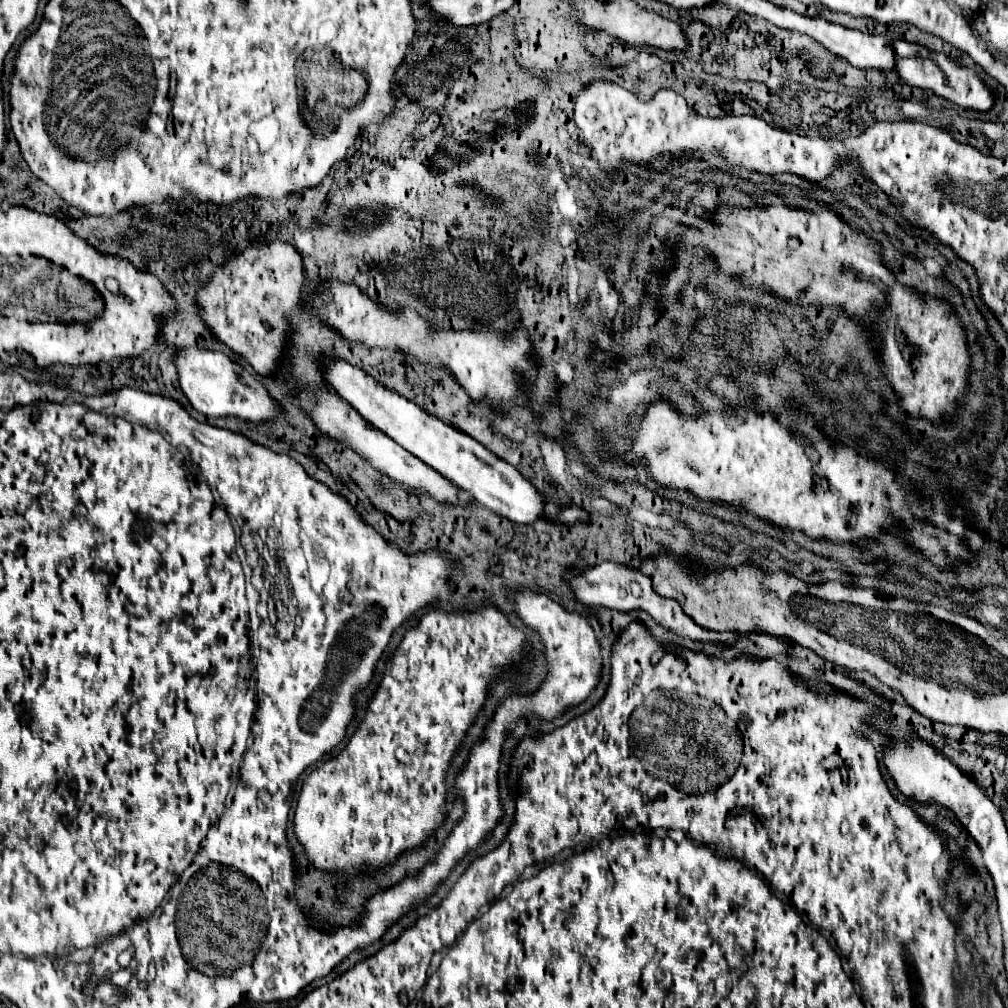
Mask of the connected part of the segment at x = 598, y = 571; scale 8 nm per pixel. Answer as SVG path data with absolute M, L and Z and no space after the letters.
M601 562L601 564L593 566L593 568L585 568L585 572L581 572L581 576L569 576L569 572L565 572L565 586L573 594L573 598L579 600L585 606L601 606L601 608L621 610L621 612L629 612L629 610L635 610L635 608L645 610L655 618L657 624L661 624L667 630L673 630L681 638L707 640L707 642L725 642L725 644L731 644L735 640L735 634L713 632L713 630L701 628L699 624L695 624L695 620L691 620L691 616L687 616L681 610L681 606L675 600L661 598L653 590L651 576L645 576L645 574L641 574L637 570L625 568L625 566L615 564L615 562Z

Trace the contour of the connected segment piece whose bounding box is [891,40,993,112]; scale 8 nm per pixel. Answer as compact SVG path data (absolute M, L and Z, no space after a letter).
M891 40L891 48L897 54L897 76L903 84L909 86L917 86L917 88L927 88L931 92L935 92L937 96L961 106L961 108L969 108L969 110L989 110L993 104L991 92L989 88L985 88L985 84L975 76L975 72L971 72L965 66L955 64L953 60L949 60L945 54L933 52L921 44L915 42L905 42L905 40Z

